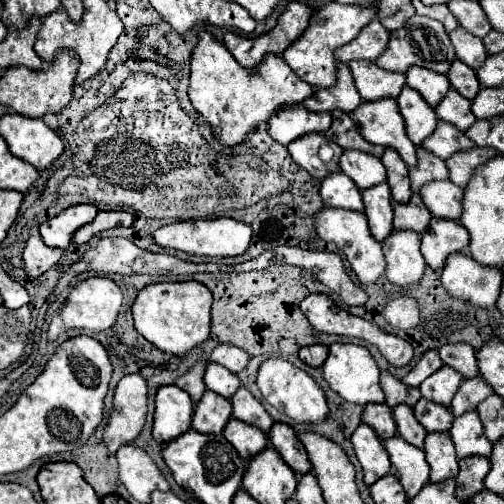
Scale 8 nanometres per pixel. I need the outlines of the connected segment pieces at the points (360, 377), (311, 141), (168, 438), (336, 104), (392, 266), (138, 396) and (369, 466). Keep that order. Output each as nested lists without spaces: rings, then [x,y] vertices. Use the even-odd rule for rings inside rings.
[[[332,344],[328,358],[322,364],[322,372],[324,372],[328,386],[336,394],[346,398],[346,402],[354,402],[360,406],[384,404],[384,392],[380,388],[380,370],[378,370],[374,358],[370,356],[368,348],[356,346],[356,344]]]
[[[306,134],[306,138],[298,138],[296,142],[292,142],[288,146],[288,152],[290,152],[292,160],[298,166],[302,166],[310,176],[314,176],[316,180],[322,180],[328,174],[340,172],[338,160],[340,160],[344,150],[338,144],[334,144],[334,142],[328,142],[324,134]],[[322,144],[330,144],[332,150],[334,150],[334,158],[330,162],[322,162],[318,158],[318,150],[320,150]]]
[[[162,386],[156,394],[156,412],[152,436],[160,444],[168,444],[192,428],[194,402],[178,386]]]
[[[344,62],[338,64],[338,82],[334,86],[316,90],[302,104],[310,112],[332,112],[332,110],[342,110],[346,114],[354,112],[362,104],[362,98],[354,86],[354,78],[350,74],[348,64]]]
[[[394,230],[382,242],[386,256],[386,278],[396,286],[412,286],[420,282],[426,262],[420,254],[420,234],[412,230]]]
[[[140,374],[124,376],[114,392],[112,418],[104,430],[104,442],[110,454],[116,454],[120,446],[132,444],[146,424],[148,386]]]
[[[366,424],[358,426],[358,430],[352,434],[352,446],[356,450],[358,462],[362,464],[366,486],[372,486],[378,478],[390,472],[392,466],[390,466],[386,448],[370,426]]]

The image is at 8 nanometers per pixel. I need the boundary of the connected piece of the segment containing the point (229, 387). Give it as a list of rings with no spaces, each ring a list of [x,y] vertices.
[[[212,362],[206,368],[204,384],[206,384],[208,390],[212,390],[212,392],[216,392],[224,398],[232,398],[232,394],[236,394],[236,390],[242,386],[242,382],[236,374],[232,374],[224,366],[218,366],[218,364],[212,364]]]

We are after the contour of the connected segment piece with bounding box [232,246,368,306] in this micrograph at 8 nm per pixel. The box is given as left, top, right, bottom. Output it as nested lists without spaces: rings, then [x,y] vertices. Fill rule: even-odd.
[[[280,246],[280,248],[274,248],[274,250],[268,250],[264,254],[260,254],[256,260],[250,260],[250,262],[242,262],[242,264],[236,264],[232,266],[232,270],[236,272],[250,272],[250,270],[264,270],[268,268],[270,264],[292,264],[292,266],[300,266],[300,268],[306,268],[310,272],[314,272],[314,276],[324,284],[328,286],[332,292],[336,292],[338,296],[342,296],[342,300],[348,304],[348,306],[362,306],[368,296],[362,288],[358,288],[350,276],[346,274],[344,266],[342,266],[342,258],[338,254],[332,254],[332,252],[312,252],[312,250],[300,250],[300,248],[290,248],[290,246]]]

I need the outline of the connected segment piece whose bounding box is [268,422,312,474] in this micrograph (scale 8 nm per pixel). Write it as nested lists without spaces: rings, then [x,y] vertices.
[[[276,422],[272,426],[272,430],[268,432],[268,440],[280,452],[280,456],[284,458],[284,462],[296,474],[310,474],[312,472],[312,466],[310,466],[306,448],[302,446],[302,442],[298,440],[296,432],[288,424]]]

